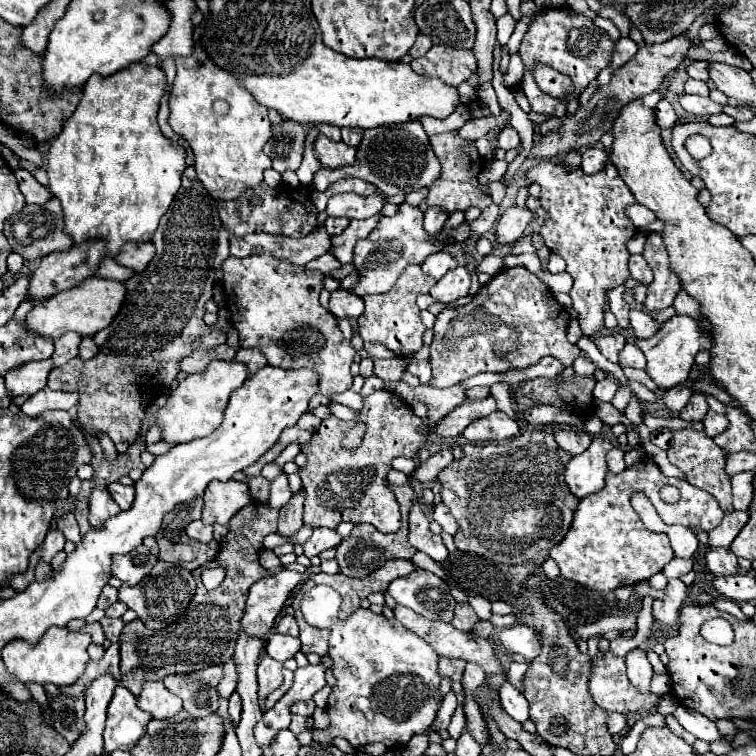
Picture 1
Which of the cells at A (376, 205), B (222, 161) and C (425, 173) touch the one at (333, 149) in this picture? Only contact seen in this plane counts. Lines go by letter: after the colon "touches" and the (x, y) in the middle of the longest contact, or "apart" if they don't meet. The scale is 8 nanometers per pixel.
A: apart
B: apart
C: touches (345, 165)

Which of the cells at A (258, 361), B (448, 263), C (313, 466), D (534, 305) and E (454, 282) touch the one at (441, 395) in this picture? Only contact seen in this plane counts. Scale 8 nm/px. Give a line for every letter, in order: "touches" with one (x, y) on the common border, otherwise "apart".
A: apart
B: apart
C: touches (401, 398)
D: touches (443, 387)
E: apart

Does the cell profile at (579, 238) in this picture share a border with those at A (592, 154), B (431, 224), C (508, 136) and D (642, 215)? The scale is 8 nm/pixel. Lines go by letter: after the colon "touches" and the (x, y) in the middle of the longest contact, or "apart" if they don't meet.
A: touches (594, 172)
B: apart
C: apart
D: touches (627, 216)

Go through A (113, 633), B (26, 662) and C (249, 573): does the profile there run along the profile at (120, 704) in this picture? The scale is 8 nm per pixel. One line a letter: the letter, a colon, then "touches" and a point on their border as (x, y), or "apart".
A: apart
B: apart
C: touches (127, 689)

